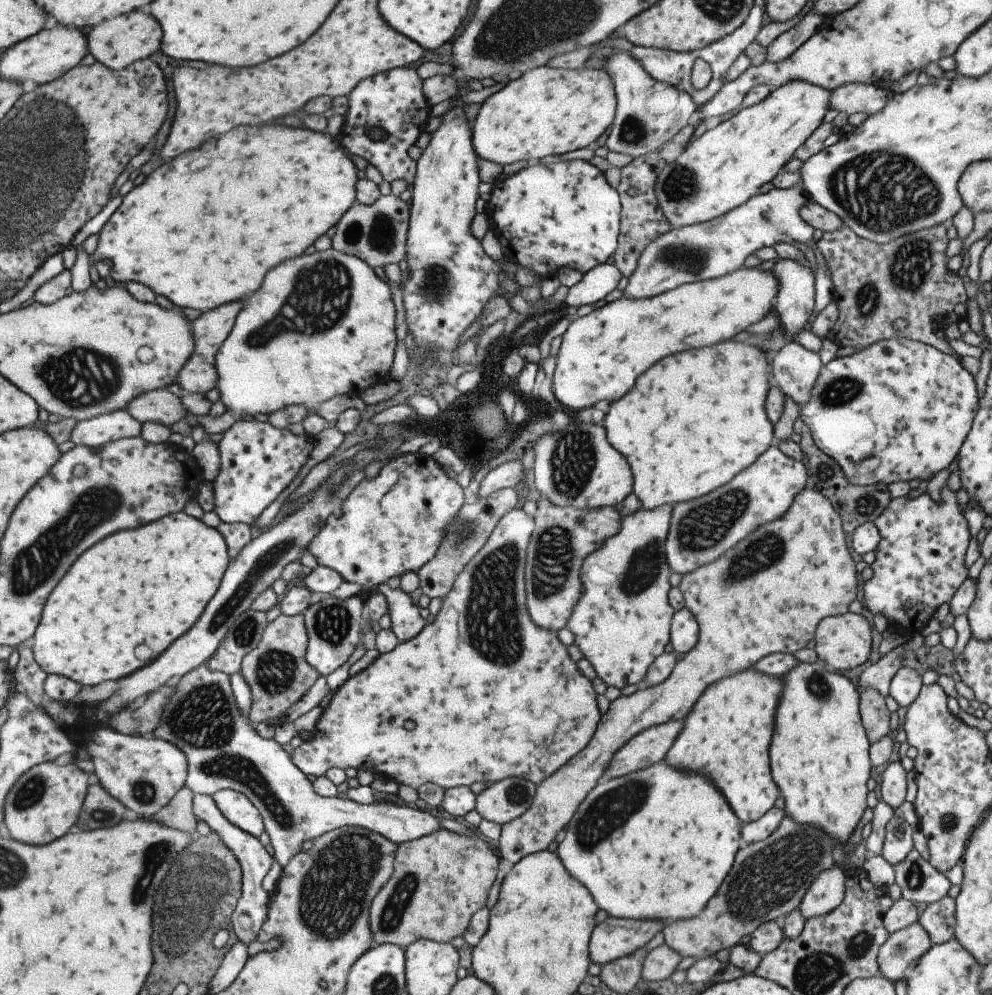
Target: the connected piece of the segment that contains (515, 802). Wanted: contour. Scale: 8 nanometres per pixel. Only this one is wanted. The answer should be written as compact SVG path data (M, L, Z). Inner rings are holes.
M503 778L475 796L474 809L482 819L507 824L531 806L535 788L536 785L525 778Z

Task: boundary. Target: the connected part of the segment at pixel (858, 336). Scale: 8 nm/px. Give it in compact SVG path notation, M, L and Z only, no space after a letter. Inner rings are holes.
M942 225L935 228L918 230L911 234L899 236L885 244L877 244L865 240L851 232L850 228L842 226L833 232L825 231L815 246L823 256L831 278L833 301L838 310L838 317L832 329L827 334L837 347L859 346L861 348L883 339L906 337L914 341L927 343L937 350L958 356L944 339L937 338L935 332L941 328L944 317L955 308L955 304L966 302L965 290L961 277L951 272L947 266L948 258L945 254L947 236ZM895 320L906 320L906 327L902 331L895 330Z

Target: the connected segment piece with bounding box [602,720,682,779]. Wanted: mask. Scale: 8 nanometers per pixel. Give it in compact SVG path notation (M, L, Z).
M670 720L635 734L611 756L602 778L620 777L664 760L671 743L681 730L681 724L682 720Z

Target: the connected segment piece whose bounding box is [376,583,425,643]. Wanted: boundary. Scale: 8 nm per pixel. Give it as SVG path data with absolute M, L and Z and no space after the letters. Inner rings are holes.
M381 583L376 589L377 593L386 598L390 629L398 642L405 642L417 636L425 626L424 618L419 616L419 607L415 606L411 598L399 587L390 588Z

